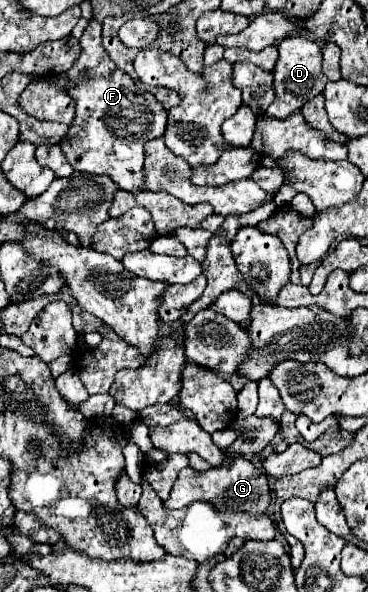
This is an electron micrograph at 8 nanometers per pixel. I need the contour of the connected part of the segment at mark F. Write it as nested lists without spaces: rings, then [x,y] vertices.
[[[91,20],[89,26],[85,28],[81,40],[81,54],[73,62],[73,66],[67,70],[67,76],[85,76],[81,84],[67,88],[69,96],[75,98],[77,102],[77,116],[73,126],[69,128],[67,136],[61,140],[63,154],[69,158],[69,164],[79,170],[79,172],[89,172],[89,174],[105,174],[111,176],[111,180],[127,192],[139,192],[143,186],[143,144],[159,138],[165,132],[167,124],[167,112],[165,108],[155,100],[155,96],[147,90],[141,90],[135,80],[121,72],[105,52],[101,44],[101,22]]]

